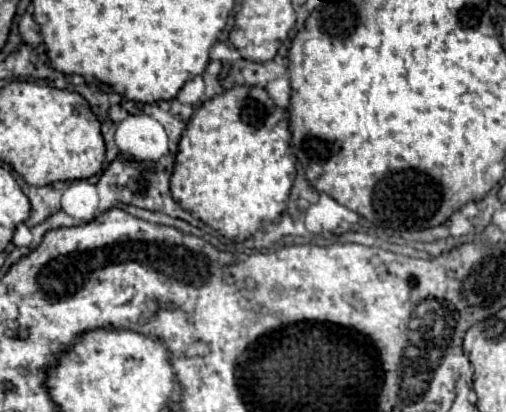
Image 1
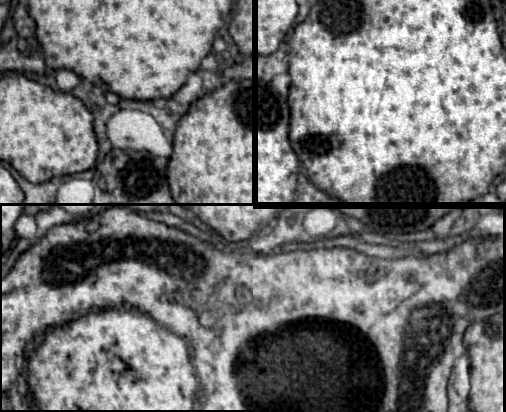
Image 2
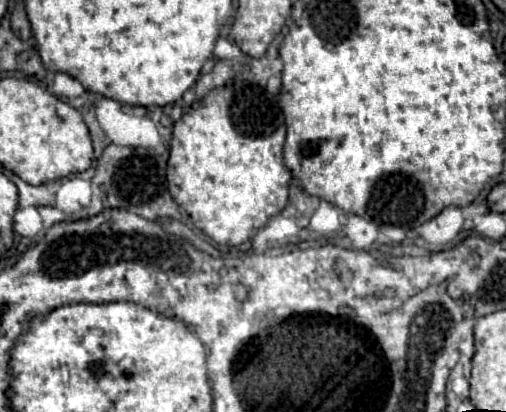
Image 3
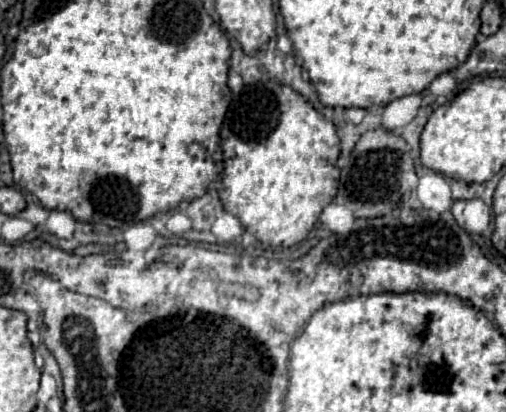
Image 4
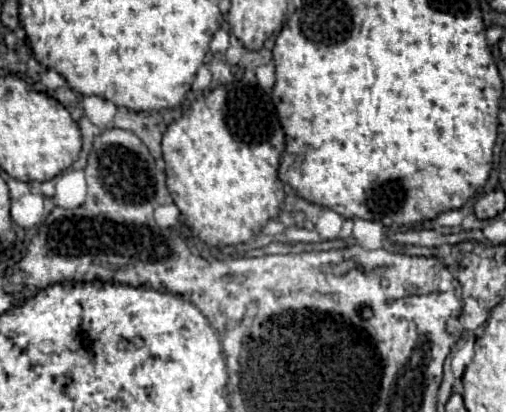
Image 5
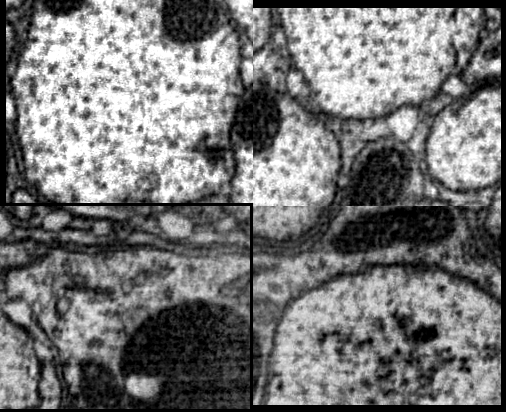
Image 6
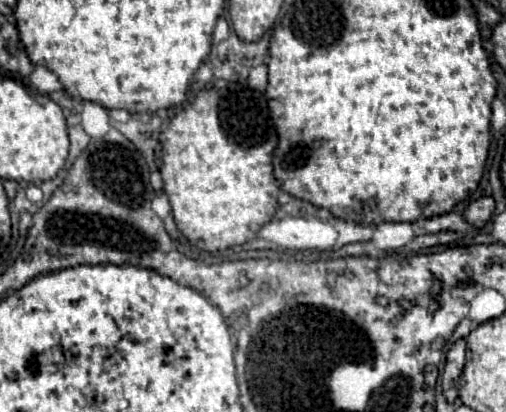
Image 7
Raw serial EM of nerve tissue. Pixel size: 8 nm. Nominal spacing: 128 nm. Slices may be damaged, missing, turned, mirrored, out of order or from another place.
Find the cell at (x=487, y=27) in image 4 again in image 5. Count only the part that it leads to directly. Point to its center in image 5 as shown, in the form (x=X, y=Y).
(x=10, y=12)

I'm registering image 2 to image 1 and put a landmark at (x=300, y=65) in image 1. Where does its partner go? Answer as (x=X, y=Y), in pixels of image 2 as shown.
(x=304, y=60)

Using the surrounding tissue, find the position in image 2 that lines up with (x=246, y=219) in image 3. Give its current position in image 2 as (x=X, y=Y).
(x=248, y=217)

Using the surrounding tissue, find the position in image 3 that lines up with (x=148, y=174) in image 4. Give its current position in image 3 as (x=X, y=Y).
(x=357, y=174)

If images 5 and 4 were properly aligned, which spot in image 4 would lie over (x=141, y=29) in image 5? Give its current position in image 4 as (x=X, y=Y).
(x=364, y=29)

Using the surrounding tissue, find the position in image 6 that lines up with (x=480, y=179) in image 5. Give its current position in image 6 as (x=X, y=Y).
(x=30, y=175)

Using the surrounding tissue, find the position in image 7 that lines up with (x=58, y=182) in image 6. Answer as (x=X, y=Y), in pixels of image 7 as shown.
(x=452, y=186)

